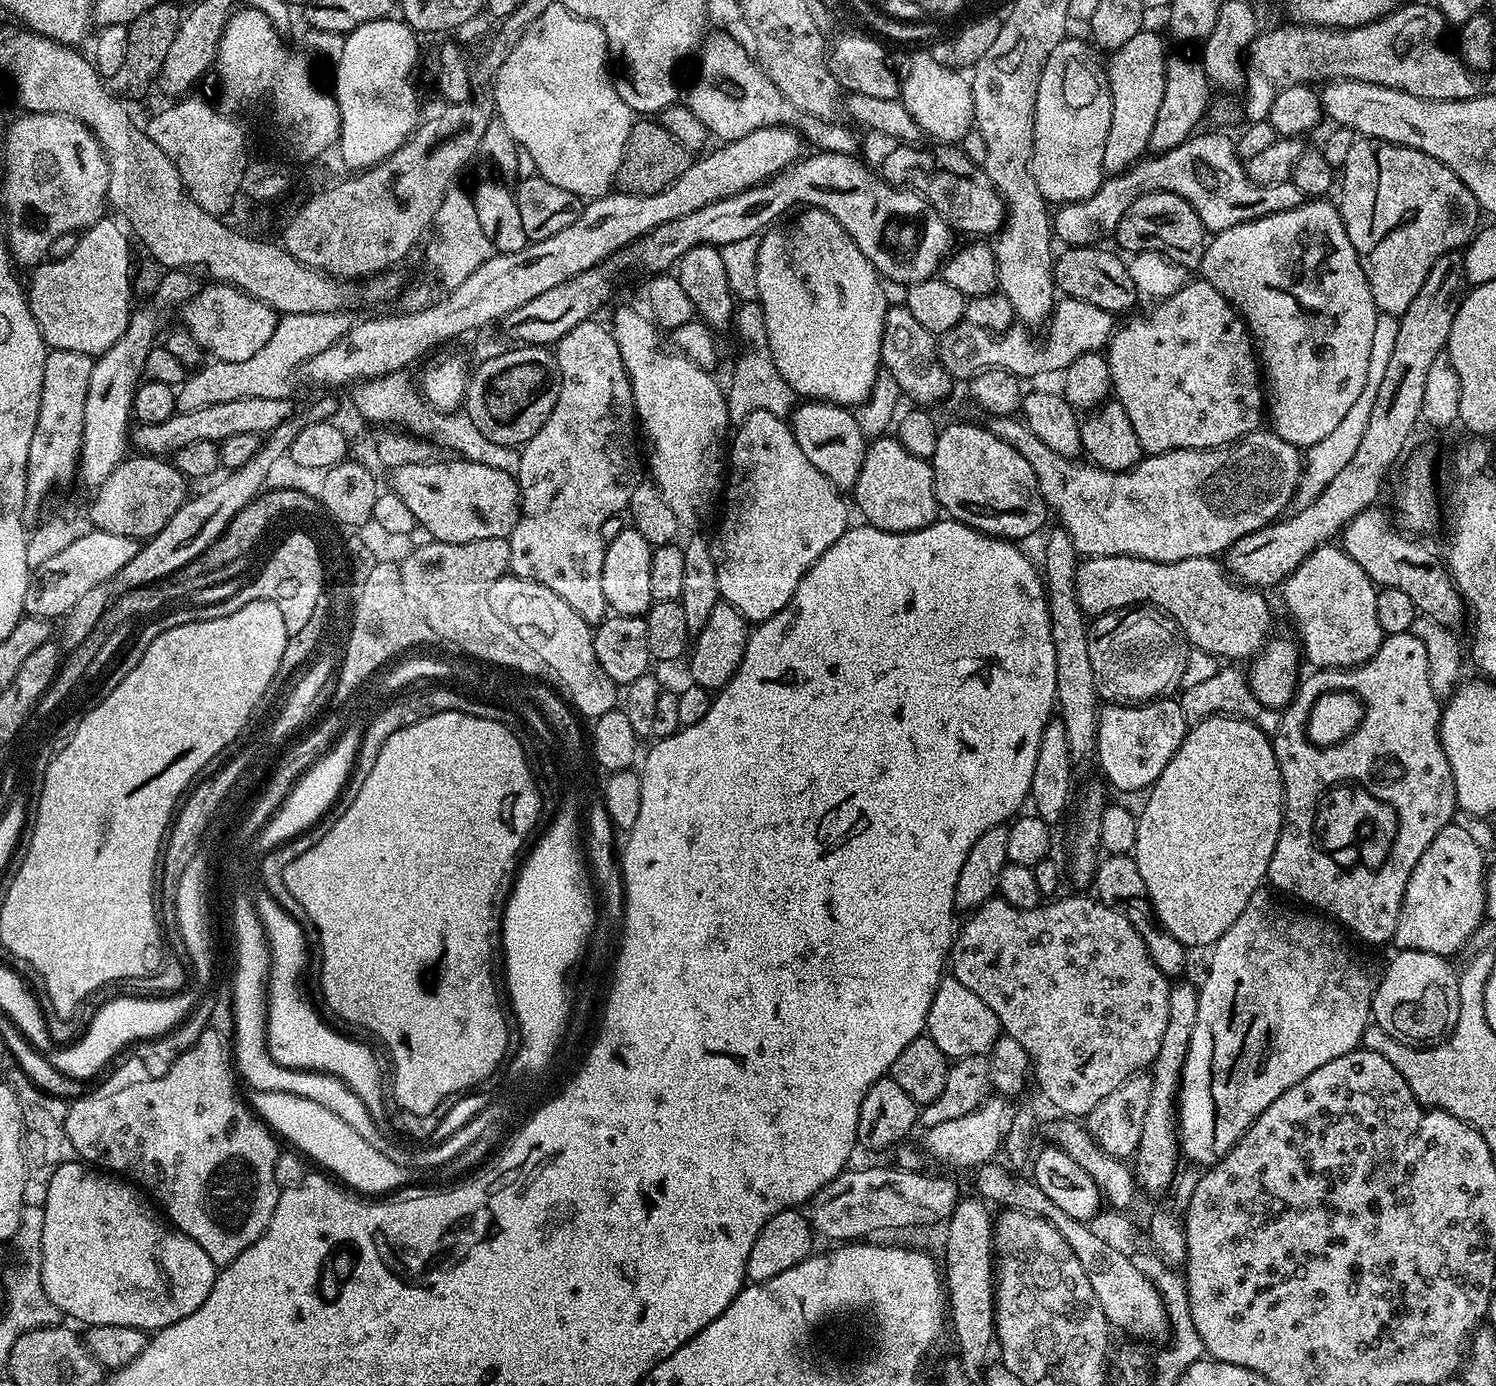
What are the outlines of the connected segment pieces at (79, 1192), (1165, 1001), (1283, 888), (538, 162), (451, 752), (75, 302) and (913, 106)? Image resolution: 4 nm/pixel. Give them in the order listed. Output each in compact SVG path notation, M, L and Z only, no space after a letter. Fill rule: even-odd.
M69 1162L58 1166L50 1178L43 1208L45 1230L38 1263L43 1288L56 1310L76 1320L85 1320L88 1326L117 1324L159 1330L194 1314L206 1302L216 1281L218 1266L194 1238L172 1227L139 1187L83 1163Z
M1088 894L1072 895L1076 896L1070 897L1069 900L1057 899L1055 902L1048 902L1030 910L1010 906L1010 902L999 898L988 900L981 908L975 909L969 915L972 917L961 928L959 925L950 953L950 976L951 979L962 982L966 990L974 990L974 994L978 994L978 998L982 998L982 1002L986 1002L986 1006L994 1010L1003 1035L1018 1038L1018 1042L1026 1046L1034 1067L1034 1084L1036 1080L1041 1094L1057 1108L1056 1112L1065 1117L1084 1118L1090 1110L1094 1110L1094 1106L1098 1106L1102 1098L1106 1098L1106 1094L1118 1090L1122 1082L1126 1082L1141 1070L1147 1069L1155 1061L1158 1050L1162 1046L1162 1030L1166 1030L1166 1022L1170 1014L1170 998L1168 997L1170 980L1158 966L1154 966L1146 950L1146 942L1142 942L1138 930L1130 926L1130 922L1124 917L1119 907L1103 904L1098 898L1093 898L1091 895L1088 897Z
M1411 632L1385 636L1374 658L1370 658L1365 664L1359 664L1357 668L1322 668L1311 674L1313 676L1305 675L1299 681L1296 694L1288 703L1288 707L1280 712L1280 725L1271 737L1274 758L1278 762L1280 778L1284 783L1284 825L1278 834L1278 846L1274 850L1274 858L1270 858L1266 880L1269 885L1273 884L1271 887L1277 893L1285 892L1286 895L1301 900L1304 903L1301 905L1323 910L1333 921L1339 922L1349 933L1352 931L1354 935L1361 936L1366 943L1387 945L1398 926L1398 914L1402 910L1402 894L1406 894L1406 882L1410 882L1410 874L1414 866L1418 866L1418 858L1422 858L1426 846L1434 842L1436 835L1447 824L1453 823L1455 816L1452 815L1458 812L1450 764L1440 744L1439 724L1442 704L1434 694L1434 690L1430 690L1426 646L1422 646L1422 642L1418 642L1418 638Z
M559 2L552 3L550 10L538 14L534 26L530 26L530 30L526 30L526 34L522 34L522 42L518 42L518 46L514 46L514 50L510 50L510 58L506 58L506 62L502 62L502 70L498 70L490 95L494 101L495 115L498 120L501 120L499 123L502 128L508 132L519 151L525 152L533 159L535 171L542 178L546 178L546 182L554 182L554 186L562 186L562 190L570 190L570 194L579 196L585 201L595 200L598 196L607 196L609 192L613 191L620 175L626 142L630 138L634 113L630 110L630 106L626 106L626 102L622 102L613 77L610 75L610 53L602 26L598 26L593 20L575 16Z
M439 712L398 730L379 745L374 766L370 774L366 774L366 782L362 782L358 798L346 806L346 814L334 822L331 830L322 837L322 842L306 850L306 854L298 854L298 858L294 858L284 871L286 890L294 894L298 906L302 906L320 935L320 984L324 987L325 1002L342 1019L361 1024L384 1039L392 1055L390 1092L396 1095L395 1107L411 1114L428 1115L448 1095L467 1093L471 1082L480 1079L497 1057L501 1019L495 1009L498 984L492 977L492 955L495 952L497 955L502 944L504 905L512 890L518 861L525 851L524 839L531 834L540 816L540 794L542 796L533 765L530 762L528 765L524 757L526 749L520 744L520 736L511 730L507 723L465 712Z
M101 218L89 228L85 228L77 239L81 240L61 260L48 258L31 269L32 281L26 284L28 308L49 349L78 350L78 354L95 358L110 350L110 346L114 346L114 342L118 342L118 338L122 338L126 330L128 319L134 311L132 248L128 245L129 233L119 223L116 225L108 219Z
M920 52L908 64L908 73L903 73L900 82L900 95L898 99L910 110L910 118L920 127L925 137L933 136L936 142L944 146L952 146L960 142L965 134L974 128L976 115L974 114L974 94L967 75L961 74L955 67L947 68L940 60Z

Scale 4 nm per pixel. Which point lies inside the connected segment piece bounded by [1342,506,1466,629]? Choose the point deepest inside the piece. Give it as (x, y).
(1391, 560)

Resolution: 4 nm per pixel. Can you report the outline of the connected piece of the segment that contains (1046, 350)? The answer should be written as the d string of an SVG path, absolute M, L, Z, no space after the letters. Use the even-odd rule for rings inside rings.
M1064 296L1055 301L1041 340L1035 340L1028 333L1031 331L1024 326L1013 326L998 333L986 330L982 326L962 322L940 335L938 351L942 366L956 382L960 380L968 382L973 377L990 370L1008 371L1019 378L1044 376L1047 372L1060 374L1079 355L1104 352L1117 327L1118 320L1113 313L1098 310L1098 306L1090 306L1090 302L1078 302L1078 298Z

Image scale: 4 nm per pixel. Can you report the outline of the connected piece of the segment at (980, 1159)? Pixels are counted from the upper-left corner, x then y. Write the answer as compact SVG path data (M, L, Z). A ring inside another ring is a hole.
M992 1096L983 1100L970 1114L962 1118L954 1118L950 1122L938 1122L938 1126L927 1129L928 1152L937 1156L944 1164L953 1164L956 1168L975 1170L981 1164L987 1164L993 1159L999 1144L1010 1133L1016 1113L1015 1107L1009 1099Z

